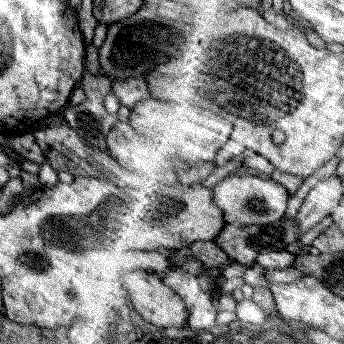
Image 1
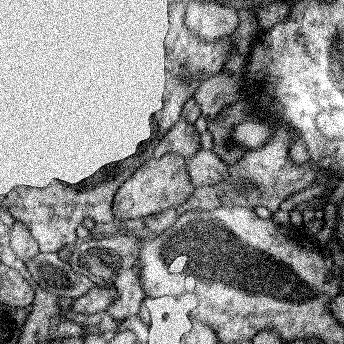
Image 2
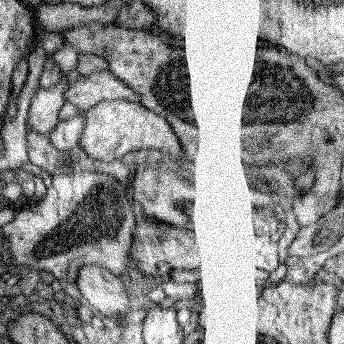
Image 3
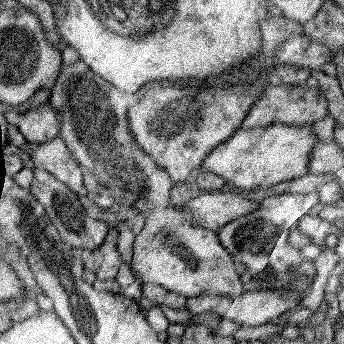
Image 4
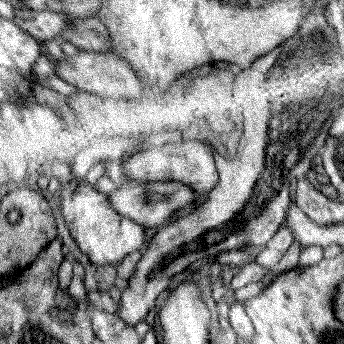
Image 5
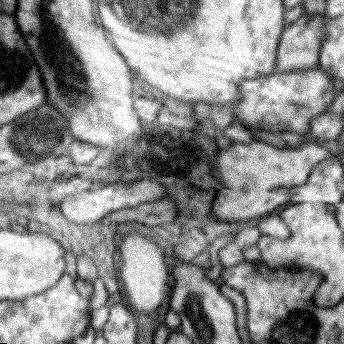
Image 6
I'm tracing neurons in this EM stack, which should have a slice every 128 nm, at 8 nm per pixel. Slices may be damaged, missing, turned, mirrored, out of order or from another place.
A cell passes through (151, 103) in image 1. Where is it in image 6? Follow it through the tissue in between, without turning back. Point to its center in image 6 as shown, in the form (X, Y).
(299, 45)

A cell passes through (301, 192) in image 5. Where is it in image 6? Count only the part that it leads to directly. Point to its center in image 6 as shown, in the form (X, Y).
(82, 154)

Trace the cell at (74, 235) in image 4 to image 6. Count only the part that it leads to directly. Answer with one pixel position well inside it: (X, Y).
(28, 145)

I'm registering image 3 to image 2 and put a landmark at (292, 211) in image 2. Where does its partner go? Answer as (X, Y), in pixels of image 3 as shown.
(23, 180)

